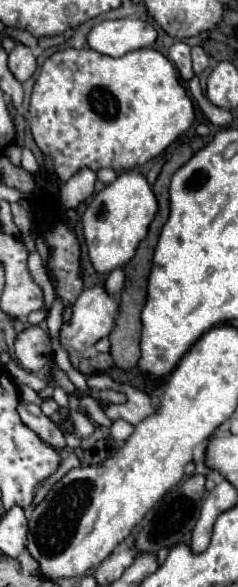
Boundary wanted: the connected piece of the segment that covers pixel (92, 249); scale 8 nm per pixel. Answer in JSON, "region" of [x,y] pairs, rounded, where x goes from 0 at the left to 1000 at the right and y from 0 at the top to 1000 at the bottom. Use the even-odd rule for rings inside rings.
{"region":[[[559,288],[500,295],[475,312],[458,312],[391,336],[391,342],[340,366],[340,383],[374,441],[408,465],[458,465],[525,451],[567,434],[567,424],[609,407],[626,380],[643,376],[660,356],[668,349],[634,325],[634,315],[618,312],[618,302]]]}

